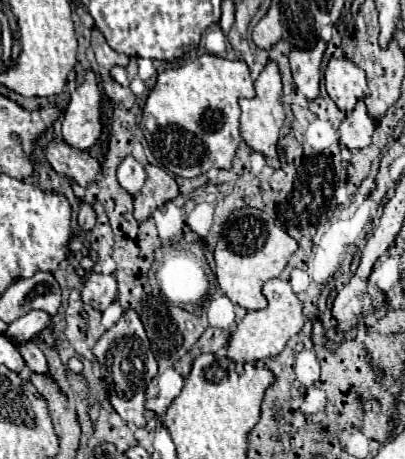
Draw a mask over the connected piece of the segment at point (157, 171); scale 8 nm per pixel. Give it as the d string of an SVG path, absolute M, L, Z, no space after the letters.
M147 164L147 166L145 166L145 172L147 172L145 186L143 186L143 190L139 192L139 196L133 198L135 218L137 218L139 222L141 222L141 220L147 220L153 210L161 208L165 202L173 200L173 198L179 194L177 182L175 182L165 170L161 170L159 166Z

